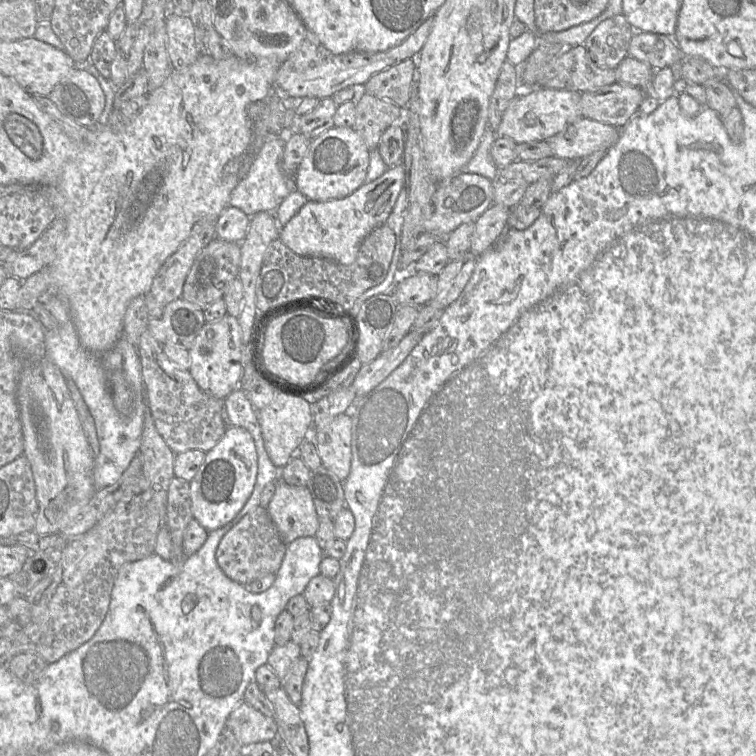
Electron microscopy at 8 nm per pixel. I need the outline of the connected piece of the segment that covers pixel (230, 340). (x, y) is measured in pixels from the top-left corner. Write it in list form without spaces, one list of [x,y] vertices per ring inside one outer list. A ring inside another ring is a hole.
[[[226,314],[221,319],[206,322],[189,348],[191,366],[189,371],[197,385],[204,392],[225,399],[239,386],[244,373],[241,363],[244,344],[241,339],[241,327],[237,317]]]

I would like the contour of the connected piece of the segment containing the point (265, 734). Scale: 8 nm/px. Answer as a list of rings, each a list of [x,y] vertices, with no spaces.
[[[242,702],[230,713],[226,728],[235,734],[243,747],[258,742],[278,740],[278,727],[275,720],[246,702]]]

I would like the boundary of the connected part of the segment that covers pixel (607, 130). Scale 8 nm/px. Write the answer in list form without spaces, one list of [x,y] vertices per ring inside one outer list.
[[[578,118],[546,141],[553,156],[579,160],[596,151],[607,151],[620,136],[620,128],[588,118]]]

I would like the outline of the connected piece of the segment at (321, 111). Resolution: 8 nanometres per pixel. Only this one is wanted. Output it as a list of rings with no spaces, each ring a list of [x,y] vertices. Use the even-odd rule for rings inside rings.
[[[332,97],[318,101],[316,107],[304,115],[300,115],[290,127],[292,133],[300,133],[309,139],[314,139],[323,132],[334,127],[334,115],[338,105]]]

